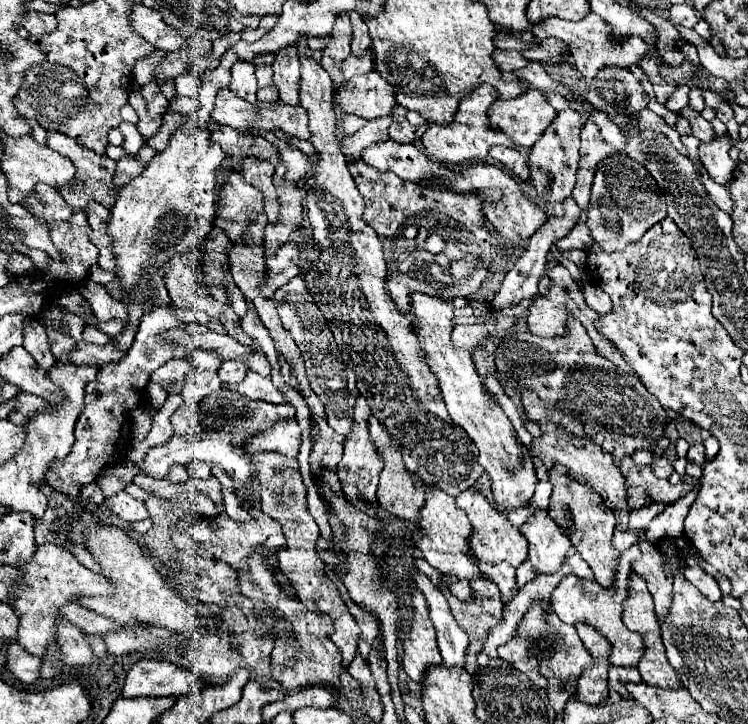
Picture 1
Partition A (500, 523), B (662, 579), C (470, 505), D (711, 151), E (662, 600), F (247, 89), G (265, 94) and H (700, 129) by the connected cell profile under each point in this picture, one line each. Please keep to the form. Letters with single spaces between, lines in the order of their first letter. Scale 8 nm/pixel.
A C
B E
D
F
G
H

